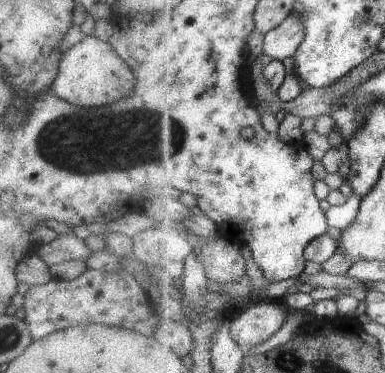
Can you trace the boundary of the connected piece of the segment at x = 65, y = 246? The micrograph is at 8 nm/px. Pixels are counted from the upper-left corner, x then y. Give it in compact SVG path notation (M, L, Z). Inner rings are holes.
M72 234L56 235L54 241L37 245L35 251L47 266L66 260L84 262L91 253L86 244Z

